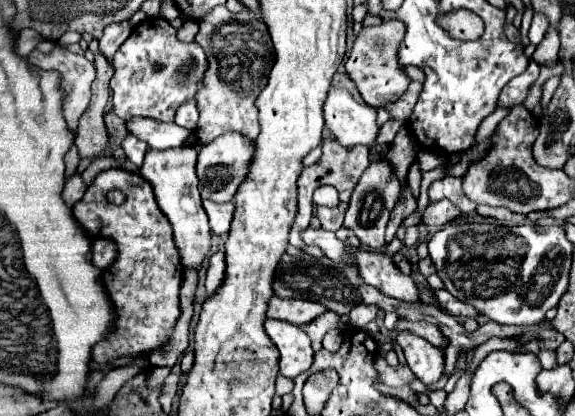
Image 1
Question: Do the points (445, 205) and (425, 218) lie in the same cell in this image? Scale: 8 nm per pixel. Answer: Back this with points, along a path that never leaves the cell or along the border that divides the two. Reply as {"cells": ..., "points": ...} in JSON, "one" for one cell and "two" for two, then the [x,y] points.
{"cells":"one","points":[[435,212]]}

